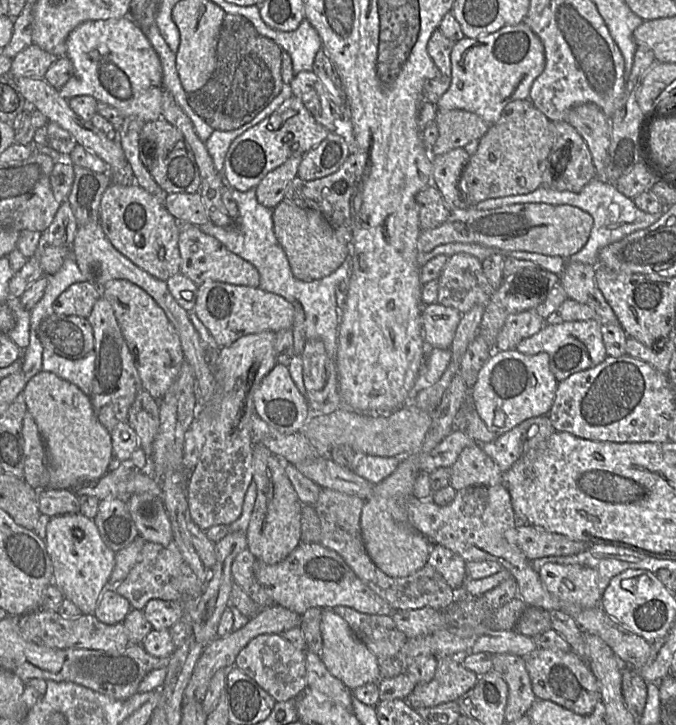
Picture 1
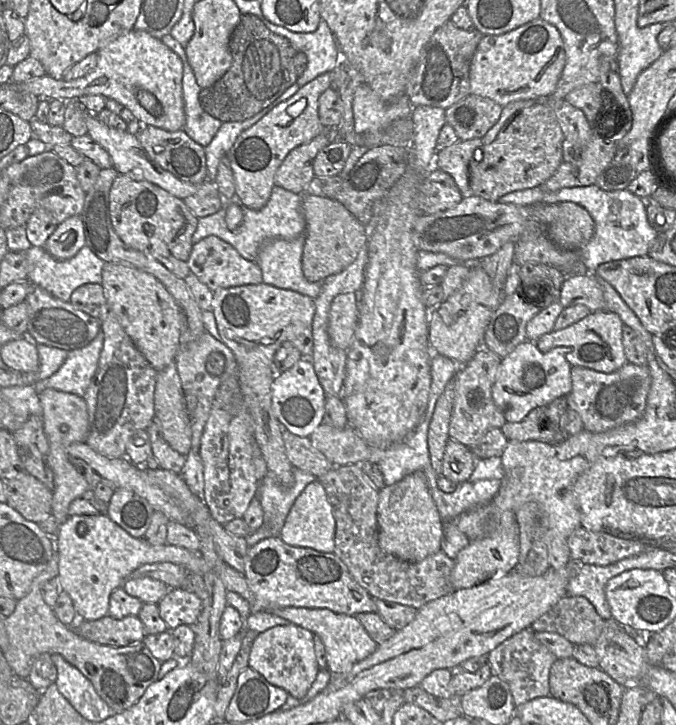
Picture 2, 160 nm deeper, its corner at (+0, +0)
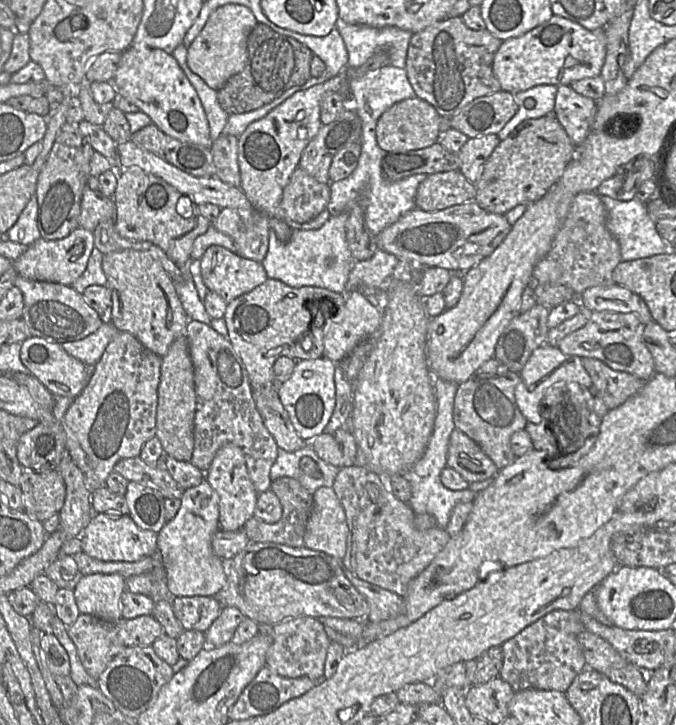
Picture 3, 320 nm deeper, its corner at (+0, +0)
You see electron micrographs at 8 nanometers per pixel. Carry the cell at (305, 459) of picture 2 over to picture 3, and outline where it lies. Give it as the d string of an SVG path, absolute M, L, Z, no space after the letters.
M278 382L273 383L271 387L254 389L253 397L265 426L279 448L287 452L294 452L308 443L297 434L280 400Z

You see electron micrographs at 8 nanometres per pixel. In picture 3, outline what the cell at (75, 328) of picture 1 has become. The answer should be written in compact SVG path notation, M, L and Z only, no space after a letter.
M17 275L14 286L23 295L22 318L30 337L40 337L49 342L63 344L81 340L94 333L102 324L98 313L84 300L82 294L71 286L33 281Z

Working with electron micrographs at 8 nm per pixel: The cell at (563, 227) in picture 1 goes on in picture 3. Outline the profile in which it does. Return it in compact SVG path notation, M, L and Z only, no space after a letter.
M475 201L428 212L415 208L376 235L378 248L395 255L401 262L401 275L413 267L443 267L464 273L490 255L511 229L505 215L488 212Z

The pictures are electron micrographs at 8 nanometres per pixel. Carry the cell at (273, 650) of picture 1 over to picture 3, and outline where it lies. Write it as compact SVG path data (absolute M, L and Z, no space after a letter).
M297 617L270 628L272 643L266 653L266 667L285 678L307 676L315 682L323 679L325 659L331 641L320 620L313 617Z

